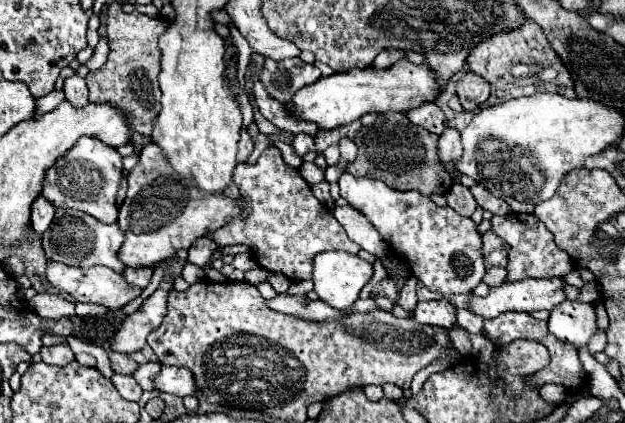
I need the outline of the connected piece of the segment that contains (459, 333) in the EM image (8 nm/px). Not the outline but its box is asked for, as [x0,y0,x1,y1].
[450,326,472,356]

